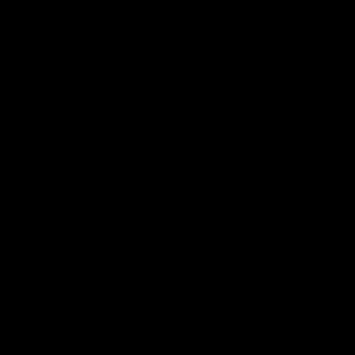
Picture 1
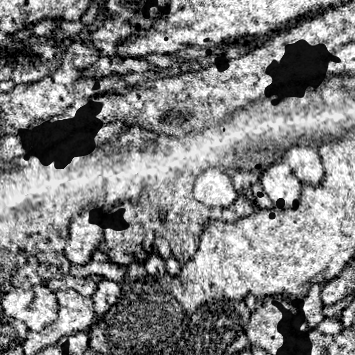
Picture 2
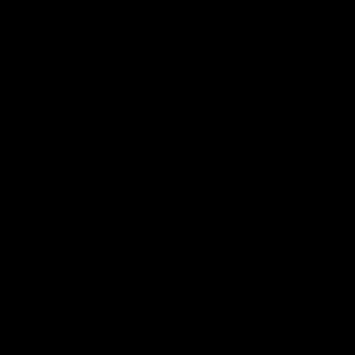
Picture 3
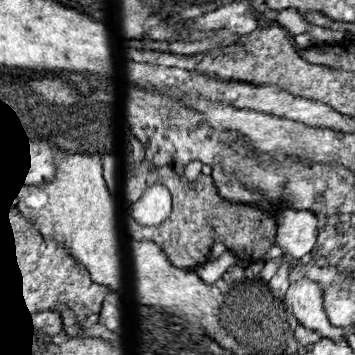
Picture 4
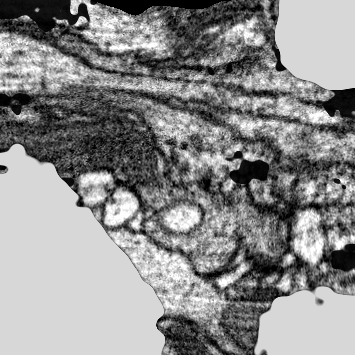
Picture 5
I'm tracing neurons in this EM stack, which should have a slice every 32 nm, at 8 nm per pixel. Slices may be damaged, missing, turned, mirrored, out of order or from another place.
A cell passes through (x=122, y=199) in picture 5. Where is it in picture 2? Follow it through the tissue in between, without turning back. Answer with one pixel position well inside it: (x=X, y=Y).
(x=282, y=186)

